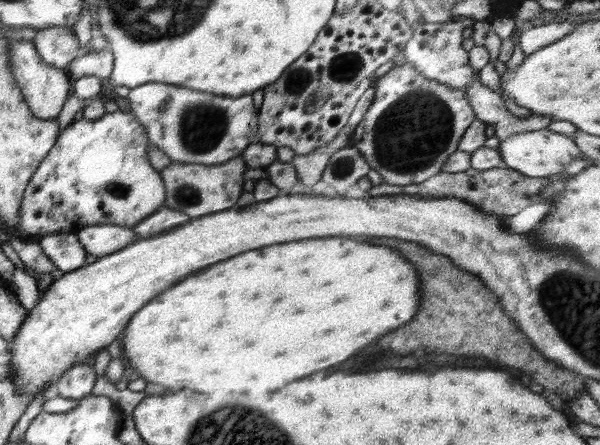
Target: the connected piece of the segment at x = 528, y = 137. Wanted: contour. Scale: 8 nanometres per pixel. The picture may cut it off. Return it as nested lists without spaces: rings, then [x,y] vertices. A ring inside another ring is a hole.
[[[548,130],[528,131],[499,141],[498,153],[503,166],[514,169],[527,177],[548,178],[562,173],[571,161],[584,158],[572,138]]]

